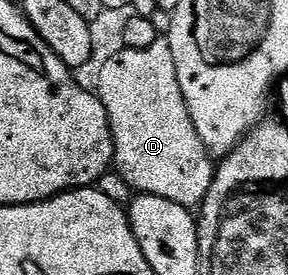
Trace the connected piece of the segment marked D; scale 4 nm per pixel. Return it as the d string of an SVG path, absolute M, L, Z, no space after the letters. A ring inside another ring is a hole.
M160 40L150 48L123 48L120 51L119 67L101 71L97 87L111 125L115 145L114 169L128 182L132 191L161 196L161 200L173 200L173 204L188 208L202 207L217 166L205 144L201 144L201 136L197 136L197 128L193 128L185 96L181 96L181 84L177 84L177 68L173 64L173 48L169 48L166 40Z

